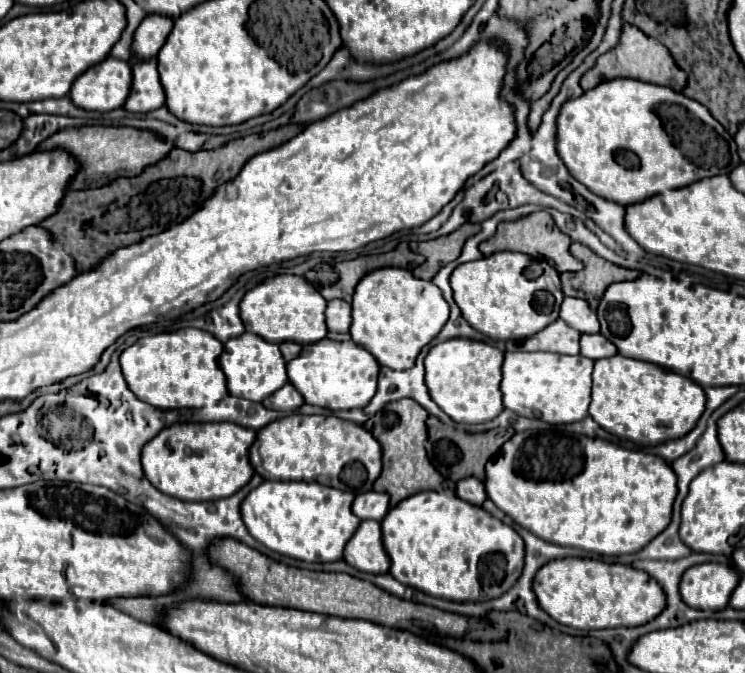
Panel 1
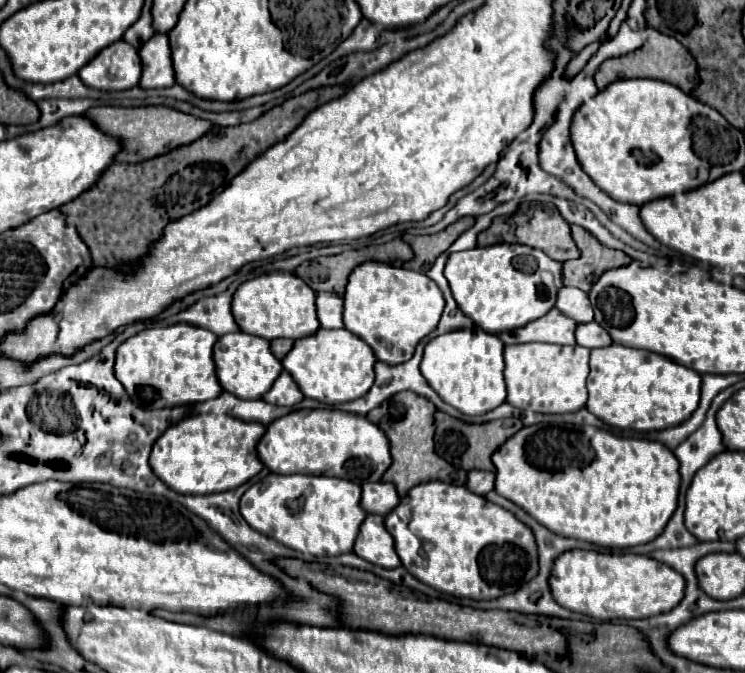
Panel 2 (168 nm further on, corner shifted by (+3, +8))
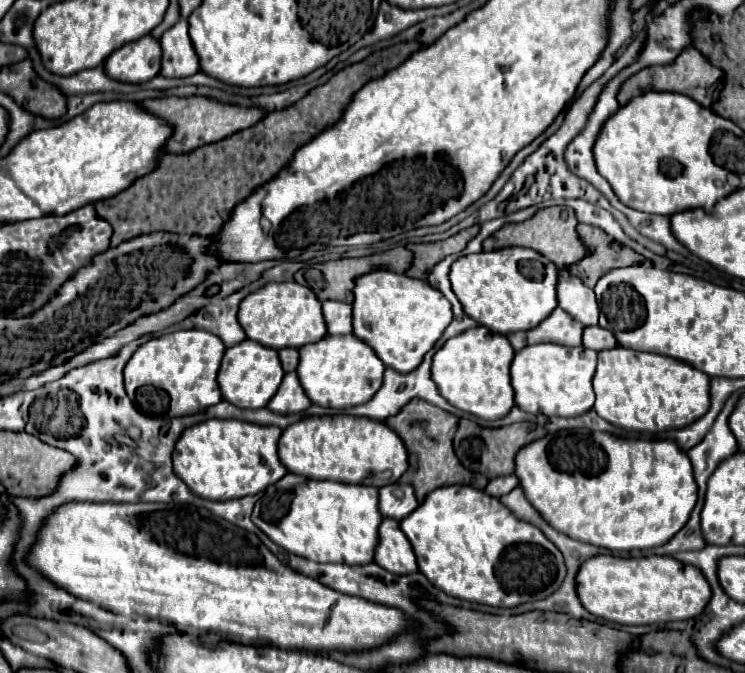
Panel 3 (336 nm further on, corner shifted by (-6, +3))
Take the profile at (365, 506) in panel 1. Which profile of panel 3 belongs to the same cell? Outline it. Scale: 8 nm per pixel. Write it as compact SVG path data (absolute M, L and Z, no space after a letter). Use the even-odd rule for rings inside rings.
M388 484L380 488L380 512L386 518L404 520L418 506L414 488L410 484Z

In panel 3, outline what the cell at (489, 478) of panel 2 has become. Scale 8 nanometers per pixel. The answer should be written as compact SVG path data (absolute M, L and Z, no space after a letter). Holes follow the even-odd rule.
M514 474L504 476L504 478L494 478L494 480L490 480L488 486L486 486L486 494L498 498L498 496L502 496L502 494L512 492L516 486L518 486L518 478L516 478Z

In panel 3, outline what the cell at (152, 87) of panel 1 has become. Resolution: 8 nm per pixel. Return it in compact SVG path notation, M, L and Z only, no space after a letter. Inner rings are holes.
M188 20L176 22L170 30L166 30L160 38L164 56L160 74L166 78L184 78L192 76L200 70L200 60L196 60L196 50L192 48L192 40L188 36Z

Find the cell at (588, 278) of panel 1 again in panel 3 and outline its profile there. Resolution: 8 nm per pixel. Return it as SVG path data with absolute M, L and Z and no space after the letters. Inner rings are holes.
M578 224L576 230L578 230L580 238L584 238L588 254L584 256L584 260L576 262L568 270L570 270L570 274L574 272L574 276L582 278L586 286L594 288L596 282L614 268L636 264L638 254L618 242L604 240L604 232L600 228L590 228L588 224Z

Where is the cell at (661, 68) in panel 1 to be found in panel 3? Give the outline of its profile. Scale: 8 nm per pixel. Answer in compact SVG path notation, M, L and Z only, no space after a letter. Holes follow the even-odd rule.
M686 48L674 64L668 64L668 66L652 66L652 68L644 68L642 72L634 74L630 80L626 80L618 92L618 102L624 106L628 104L634 96L640 96L644 92L678 92L678 94L684 94L684 96L690 96L694 98L698 104L702 104L704 108L710 108L718 96L720 96L720 90L722 90L722 78L724 78L724 72L716 66L712 66L696 48Z

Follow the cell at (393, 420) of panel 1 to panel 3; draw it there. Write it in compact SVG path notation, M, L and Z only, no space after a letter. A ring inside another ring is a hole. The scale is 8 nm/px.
M412 400L408 402L396 416L388 418L386 424L400 434L408 448L408 472L402 476L402 482L410 482L416 490L416 498L422 502L432 490L440 486L450 486L450 484L470 484L472 482L472 472L466 470L460 460L454 454L452 446L452 434L458 424L458 418L454 414L448 414L436 406L430 406L424 400Z

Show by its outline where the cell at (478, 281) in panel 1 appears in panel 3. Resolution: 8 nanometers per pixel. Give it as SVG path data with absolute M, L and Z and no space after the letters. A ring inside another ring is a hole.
M502 248L460 256L452 264L448 278L464 312L488 330L504 336L536 328L558 306L558 268L530 248Z

